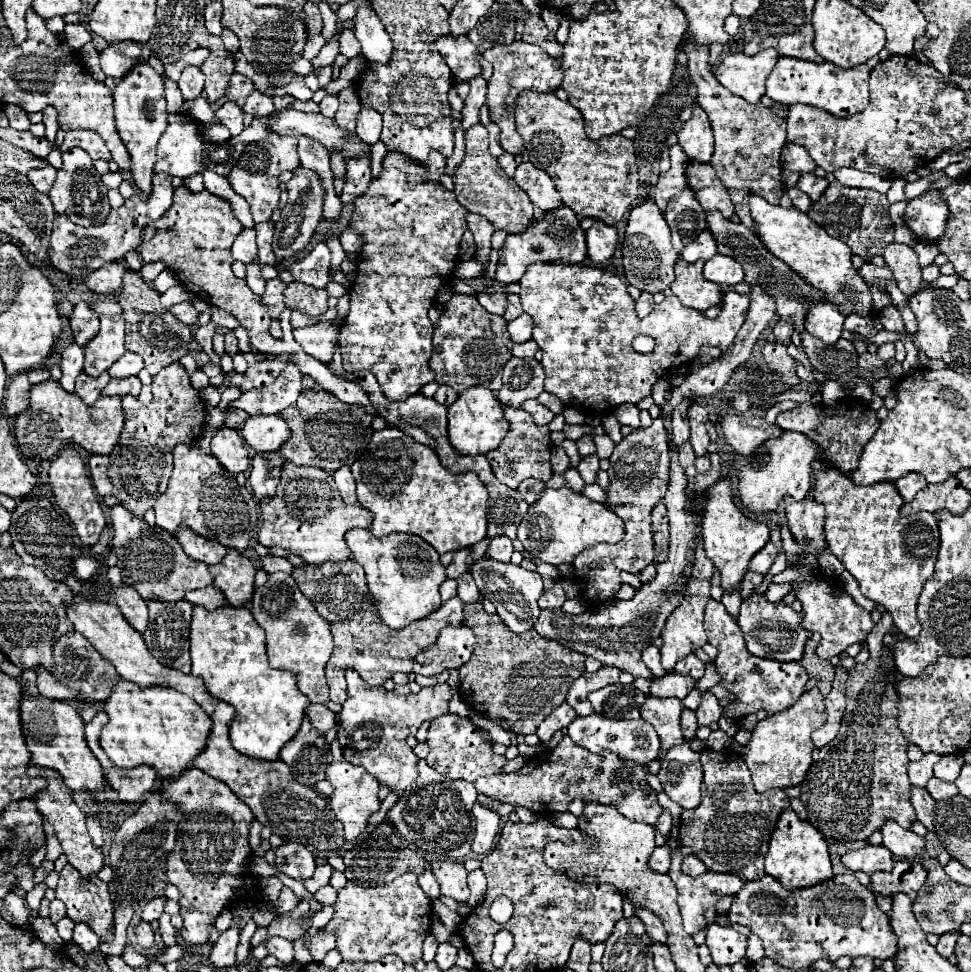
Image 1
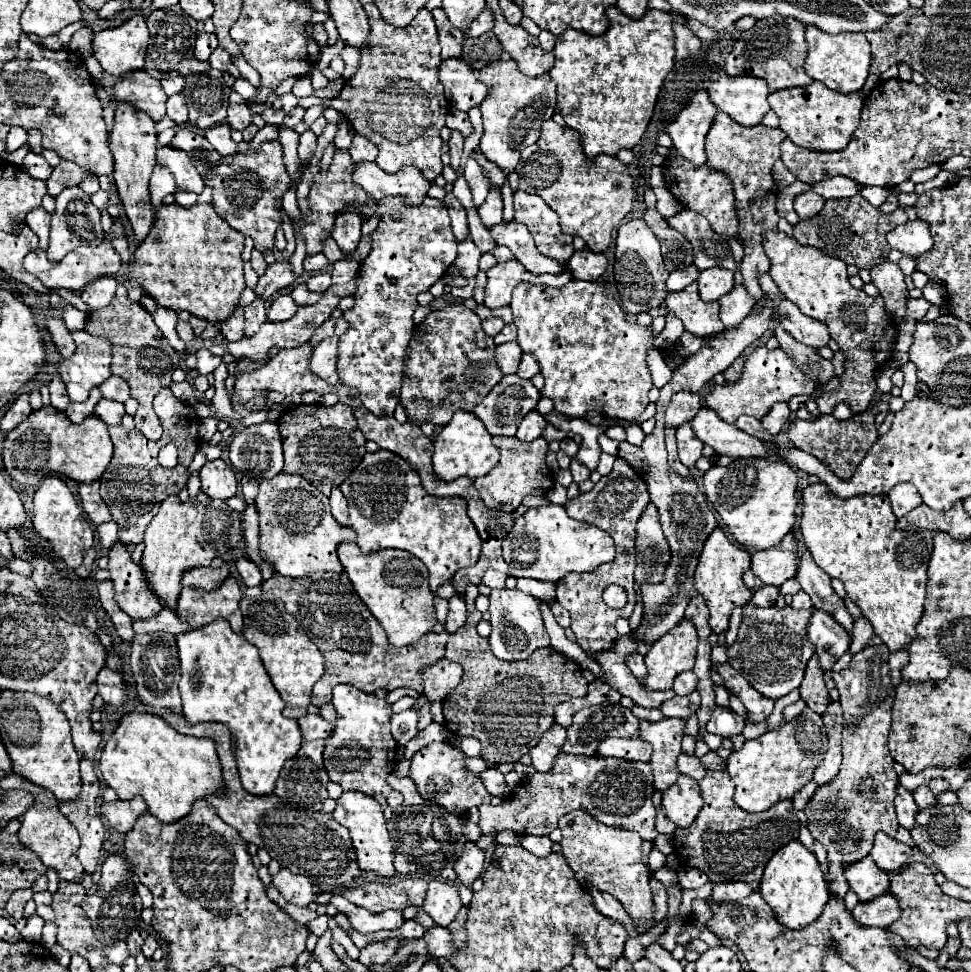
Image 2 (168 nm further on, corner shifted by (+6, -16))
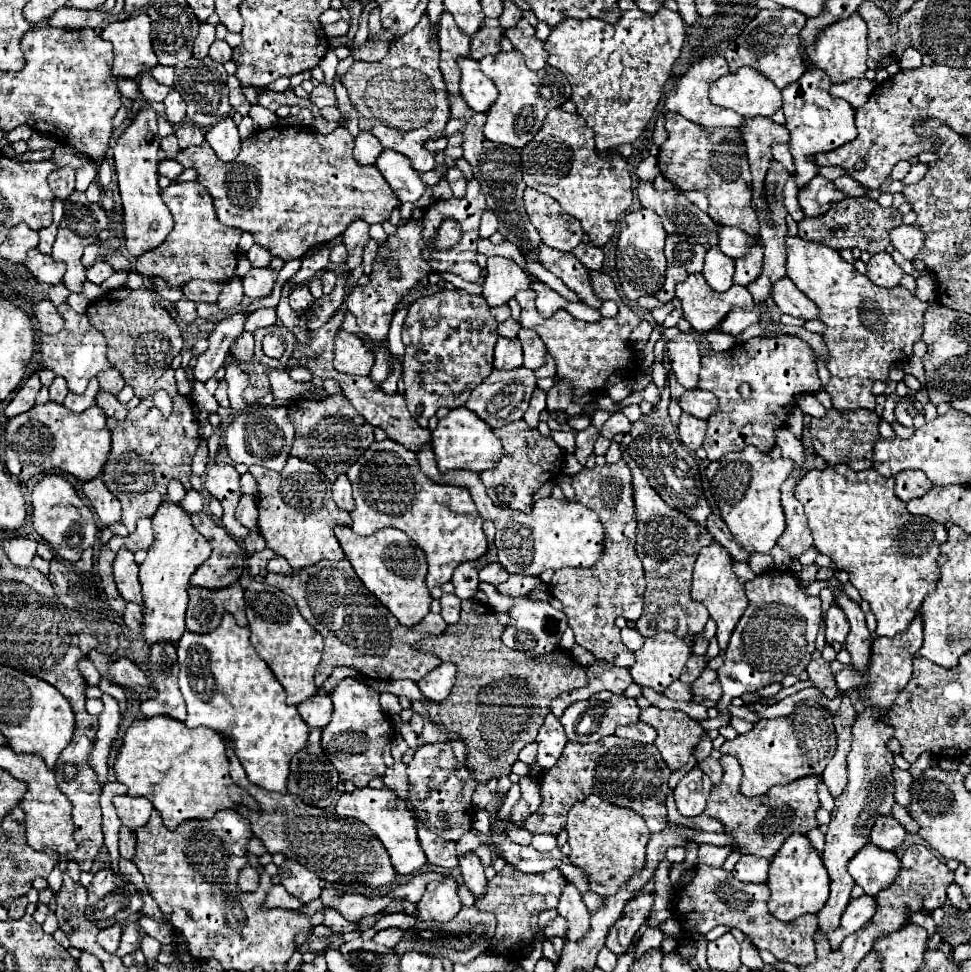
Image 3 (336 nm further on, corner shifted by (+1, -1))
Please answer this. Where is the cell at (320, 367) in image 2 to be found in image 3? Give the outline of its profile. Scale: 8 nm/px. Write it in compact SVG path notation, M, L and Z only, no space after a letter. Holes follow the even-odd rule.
M343 329L335 335L335 359L333 365L341 373L349 375L369 375L373 367L373 355L365 349L363 341L357 335L351 335Z

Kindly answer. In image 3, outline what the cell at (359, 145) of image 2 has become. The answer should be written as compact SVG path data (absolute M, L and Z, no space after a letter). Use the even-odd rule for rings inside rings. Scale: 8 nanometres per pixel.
M361 131L361 133L355 137L355 159L357 159L361 165L371 165L371 163L375 163L381 151L383 151L383 147L381 147L379 139L377 139L373 133Z

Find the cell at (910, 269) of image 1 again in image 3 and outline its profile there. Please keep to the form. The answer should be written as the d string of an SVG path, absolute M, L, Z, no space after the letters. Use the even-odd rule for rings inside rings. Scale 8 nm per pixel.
M887 251L871 255L867 263L867 277L879 287L887 287L887 289L899 287L903 275L905 275L903 269L893 261L893 257Z

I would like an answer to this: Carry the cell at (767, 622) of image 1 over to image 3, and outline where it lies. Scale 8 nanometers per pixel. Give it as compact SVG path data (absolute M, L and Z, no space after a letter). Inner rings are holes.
M769 571L765 575L759 575L753 581L745 583L745 593L749 599L749 607L745 609L743 617L739 619L731 641L723 653L723 667L717 671L719 673L719 683L723 689L723 695L717 703L719 715L727 717L729 713L729 703L733 697L739 697L747 691L755 691L759 687L765 687L769 683L781 681L785 675L801 675L811 661L811 653L815 651L815 639L819 633L821 625L821 599L819 597L807 597L801 591L799 579L791 571Z

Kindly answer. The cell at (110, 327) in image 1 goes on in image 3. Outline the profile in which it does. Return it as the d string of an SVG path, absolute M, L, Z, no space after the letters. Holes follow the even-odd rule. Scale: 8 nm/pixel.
M67 303L59 305L57 309L65 319L65 329L61 333L57 333L57 335L41 335L39 337L41 361L55 375L65 377L67 385L69 385L69 389L73 393L83 393L83 389L87 389L89 379L93 379L97 373L111 367L111 363L107 359L107 343L105 343L103 333L89 325L87 315L75 313Z

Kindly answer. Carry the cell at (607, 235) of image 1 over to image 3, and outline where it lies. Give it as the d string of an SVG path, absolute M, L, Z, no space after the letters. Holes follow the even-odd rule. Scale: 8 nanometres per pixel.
M579 243L571 253L573 253L587 269L599 271L601 265L603 265L603 251L601 251L601 247L587 245L587 243Z

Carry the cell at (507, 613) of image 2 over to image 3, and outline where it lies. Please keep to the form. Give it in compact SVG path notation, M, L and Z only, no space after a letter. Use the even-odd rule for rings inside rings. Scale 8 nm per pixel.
M481 583L479 589L485 591L487 601L489 601L489 607L491 607L493 611L505 611L505 613L509 613L511 619L509 619L509 623L507 623L507 627L505 627L505 631L503 631L503 643L505 643L509 649L533 651L533 655L543 655L543 653L555 651L555 649L559 647L561 635L563 635L563 631L567 629L567 617L565 617L563 611L553 609L547 601L531 599L529 595L523 595L523 597L505 595L505 593L501 593L495 585Z

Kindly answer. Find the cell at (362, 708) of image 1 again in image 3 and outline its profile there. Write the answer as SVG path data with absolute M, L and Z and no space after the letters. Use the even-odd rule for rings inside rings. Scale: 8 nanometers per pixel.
M343 679L331 693L331 699L335 713L331 723L323 729L321 747L339 771L341 781L351 781L355 787L365 787L371 779L385 775L387 765L383 763L383 749L393 741L393 725L379 705L379 691L357 679Z

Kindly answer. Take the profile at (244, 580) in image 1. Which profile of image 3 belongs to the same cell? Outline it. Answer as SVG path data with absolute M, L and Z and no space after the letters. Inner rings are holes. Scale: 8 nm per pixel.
M233 583L223 589L203 589L189 587L189 607L187 607L187 629L195 633L209 633L221 623L223 613L231 613L237 619L237 625L245 627L245 601L243 587Z

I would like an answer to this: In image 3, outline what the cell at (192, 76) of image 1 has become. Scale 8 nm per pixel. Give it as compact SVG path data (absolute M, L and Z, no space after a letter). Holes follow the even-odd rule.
M171 89L163 103L165 103L165 115L167 115L167 121L171 121L171 123L181 123L181 121L185 119L187 103L183 101L183 97L181 97L179 91Z

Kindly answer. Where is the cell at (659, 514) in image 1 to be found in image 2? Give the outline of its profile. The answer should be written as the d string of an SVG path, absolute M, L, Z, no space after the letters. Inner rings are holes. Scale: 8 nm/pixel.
M648 502L636 522L636 584L662 582L668 562L670 546L662 534L656 506Z

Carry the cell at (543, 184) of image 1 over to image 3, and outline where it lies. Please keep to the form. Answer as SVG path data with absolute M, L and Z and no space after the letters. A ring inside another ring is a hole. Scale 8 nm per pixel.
M525 189L525 211L529 221L539 231L543 243L559 251L573 251L583 237L581 223L567 215L561 205L535 189Z

